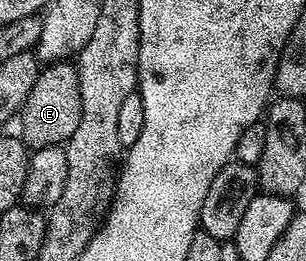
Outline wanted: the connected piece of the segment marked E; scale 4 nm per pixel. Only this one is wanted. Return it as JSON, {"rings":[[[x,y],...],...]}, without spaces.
{"rings":[[[52,62],[41,71],[38,82],[34,82],[34,90],[30,90],[30,98],[26,98],[24,109],[20,111],[18,117],[19,135],[22,137],[29,149],[54,148],[63,146],[78,130],[78,122],[82,119],[82,94],[78,90],[77,65],[72,62]]]}

